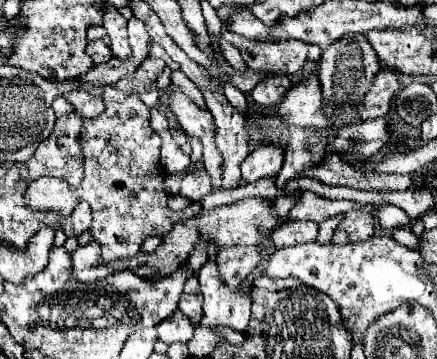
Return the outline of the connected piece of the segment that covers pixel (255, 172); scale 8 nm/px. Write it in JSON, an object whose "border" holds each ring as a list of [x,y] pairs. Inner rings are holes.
{"border":[[[262,143],[258,145],[250,157],[242,161],[242,179],[252,183],[262,177],[274,177],[284,163],[284,147],[276,143]]]}

